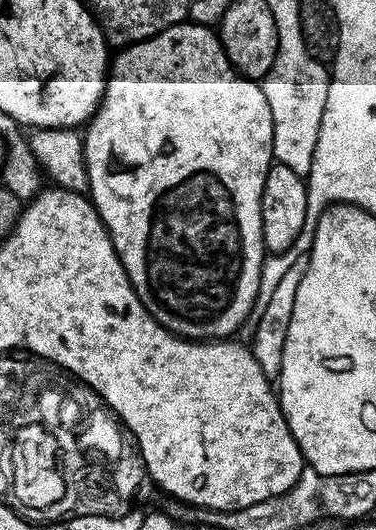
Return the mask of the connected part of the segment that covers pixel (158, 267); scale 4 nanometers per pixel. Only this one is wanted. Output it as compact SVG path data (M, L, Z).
M186 20L151 36L142 42L132 42L130 46L118 49L115 57L112 59L107 75L108 81L105 83L105 95L102 96L97 110L89 119L83 130L83 141L85 144L85 163L87 164L87 176L89 177L88 197L91 199L93 206L99 212L103 224L113 241L115 252L135 288L141 303L147 308L147 312L153 317L154 322L158 322L163 328L167 328L172 334L179 335L186 340L225 340L230 336L236 335L239 324L251 312L251 304L255 304L255 296L259 290L259 280L261 279L261 269L267 257L265 241L263 240L263 224L261 223L261 197L263 196L263 184L267 180L269 167L274 165L273 157L273 121L271 120L271 104L267 104L267 96L264 89L254 79L245 78L233 69L233 65L227 60L225 50L221 47L220 37L210 27L200 25L192 20Z

